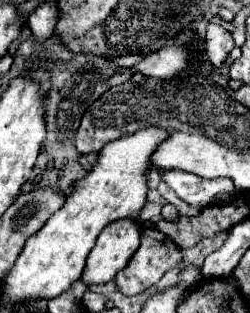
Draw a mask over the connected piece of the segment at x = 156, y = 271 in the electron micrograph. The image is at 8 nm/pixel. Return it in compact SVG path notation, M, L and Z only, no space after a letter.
M143 227L141 247L135 251L135 257L131 257L127 269L119 271L115 277L117 289L123 295L139 295L181 261L181 249L165 233L153 227Z

